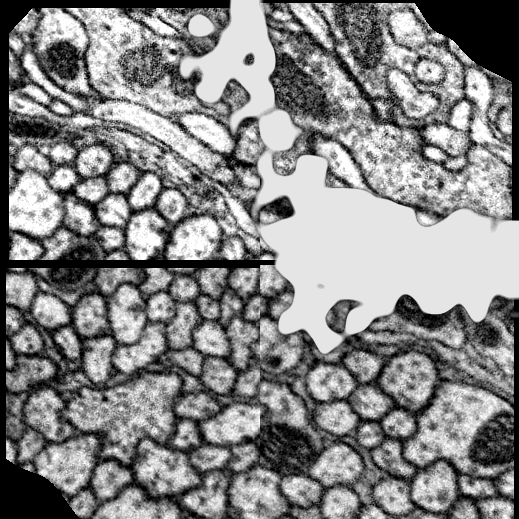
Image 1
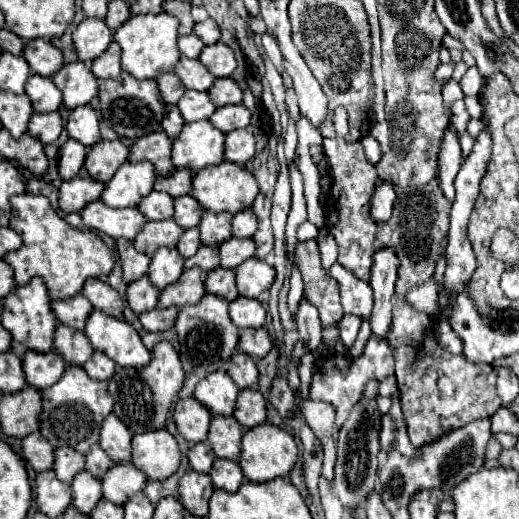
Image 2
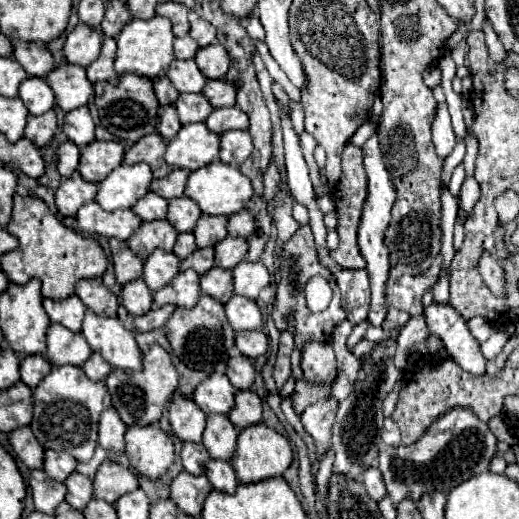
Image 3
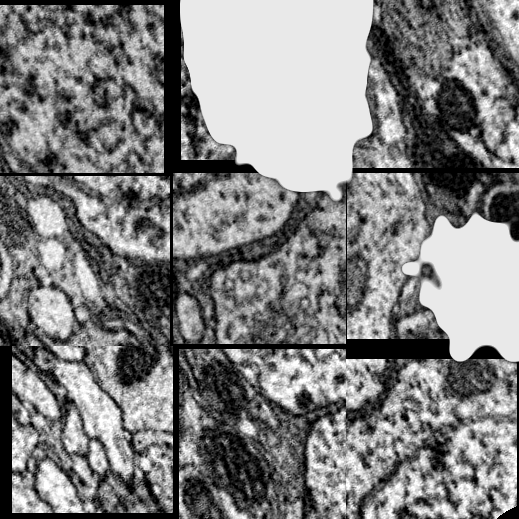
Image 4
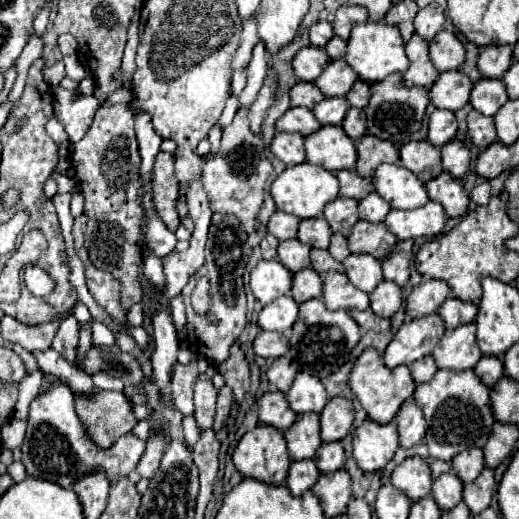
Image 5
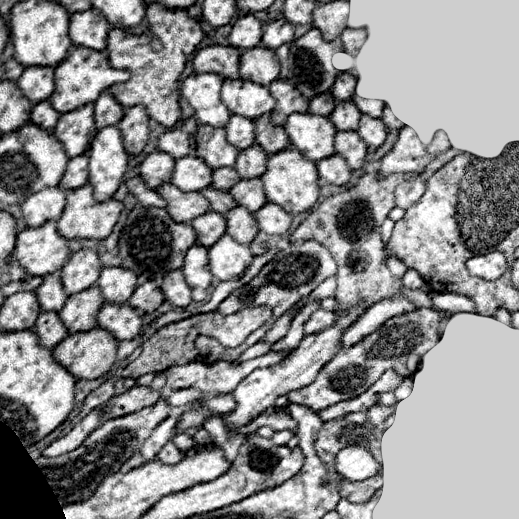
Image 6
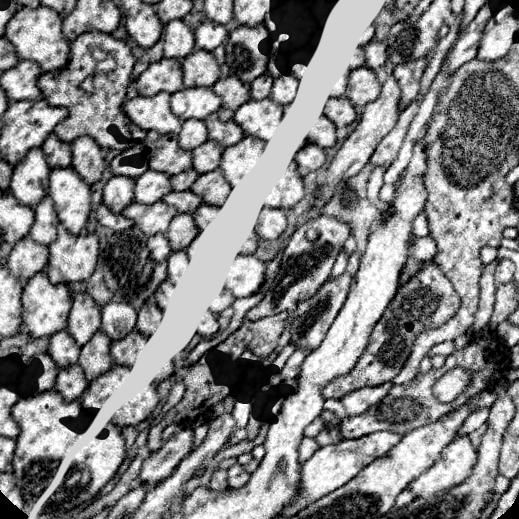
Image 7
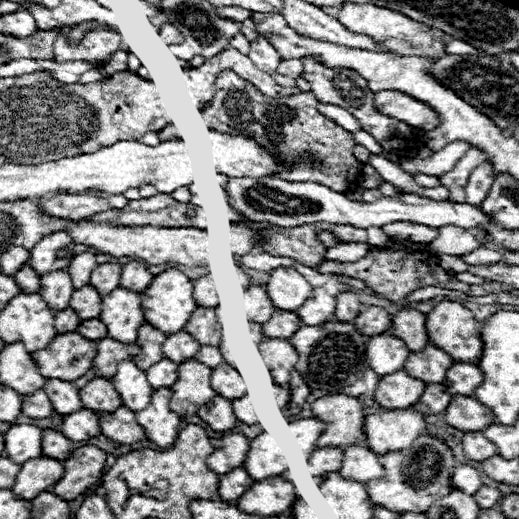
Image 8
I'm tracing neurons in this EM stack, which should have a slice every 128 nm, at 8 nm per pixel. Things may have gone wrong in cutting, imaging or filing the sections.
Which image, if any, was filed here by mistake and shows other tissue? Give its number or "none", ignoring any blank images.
4

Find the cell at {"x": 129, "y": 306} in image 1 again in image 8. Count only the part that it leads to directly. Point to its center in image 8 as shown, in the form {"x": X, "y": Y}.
{"x": 130, "y": 380}

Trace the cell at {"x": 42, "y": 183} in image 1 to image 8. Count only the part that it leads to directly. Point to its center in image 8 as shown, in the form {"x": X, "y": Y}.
{"x": 25, "y": 317}

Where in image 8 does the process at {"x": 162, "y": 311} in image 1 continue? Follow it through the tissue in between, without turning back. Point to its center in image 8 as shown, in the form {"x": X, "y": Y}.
{"x": 165, "y": 373}

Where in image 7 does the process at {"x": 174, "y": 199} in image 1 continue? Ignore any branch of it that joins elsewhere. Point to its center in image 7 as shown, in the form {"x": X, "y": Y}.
{"x": 311, "y": 158}

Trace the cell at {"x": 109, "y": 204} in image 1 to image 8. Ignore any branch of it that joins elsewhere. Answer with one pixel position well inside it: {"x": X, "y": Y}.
{"x": 85, "y": 300}

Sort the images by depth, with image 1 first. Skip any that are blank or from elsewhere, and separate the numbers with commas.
1, 2, 3, 5, 6, 7, 8

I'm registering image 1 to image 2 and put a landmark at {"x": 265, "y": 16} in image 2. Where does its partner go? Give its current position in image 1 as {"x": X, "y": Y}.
{"x": 87, "y": 104}

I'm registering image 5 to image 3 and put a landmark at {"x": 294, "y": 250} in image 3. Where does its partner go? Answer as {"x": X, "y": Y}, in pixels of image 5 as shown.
{"x": 224, "y": 250}

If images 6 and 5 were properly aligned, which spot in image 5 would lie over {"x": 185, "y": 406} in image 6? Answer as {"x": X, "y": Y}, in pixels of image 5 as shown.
{"x": 171, "y": 399}

